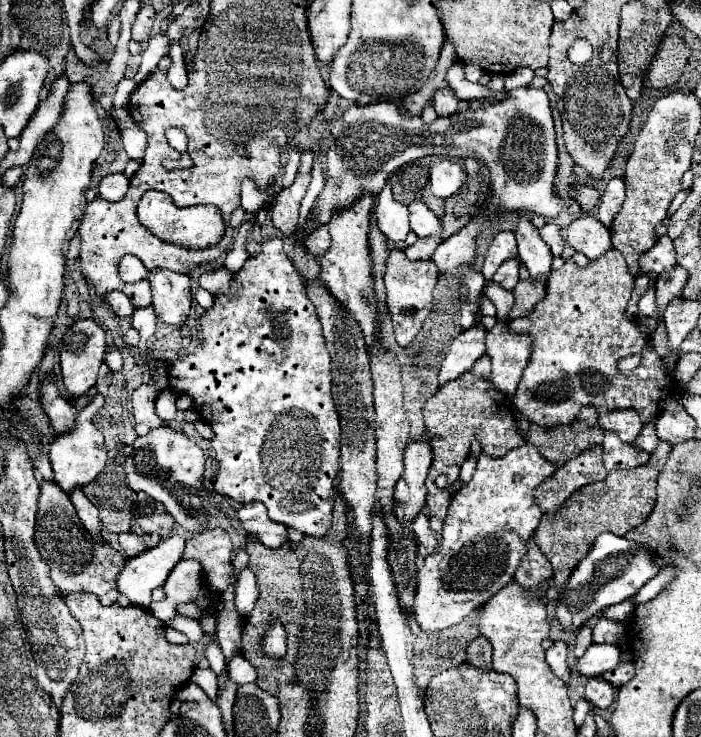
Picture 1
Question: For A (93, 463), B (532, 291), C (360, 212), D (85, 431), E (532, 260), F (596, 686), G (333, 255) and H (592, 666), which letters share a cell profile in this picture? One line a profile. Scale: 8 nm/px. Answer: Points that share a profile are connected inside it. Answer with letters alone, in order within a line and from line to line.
A D
B
C G
E
F
H

